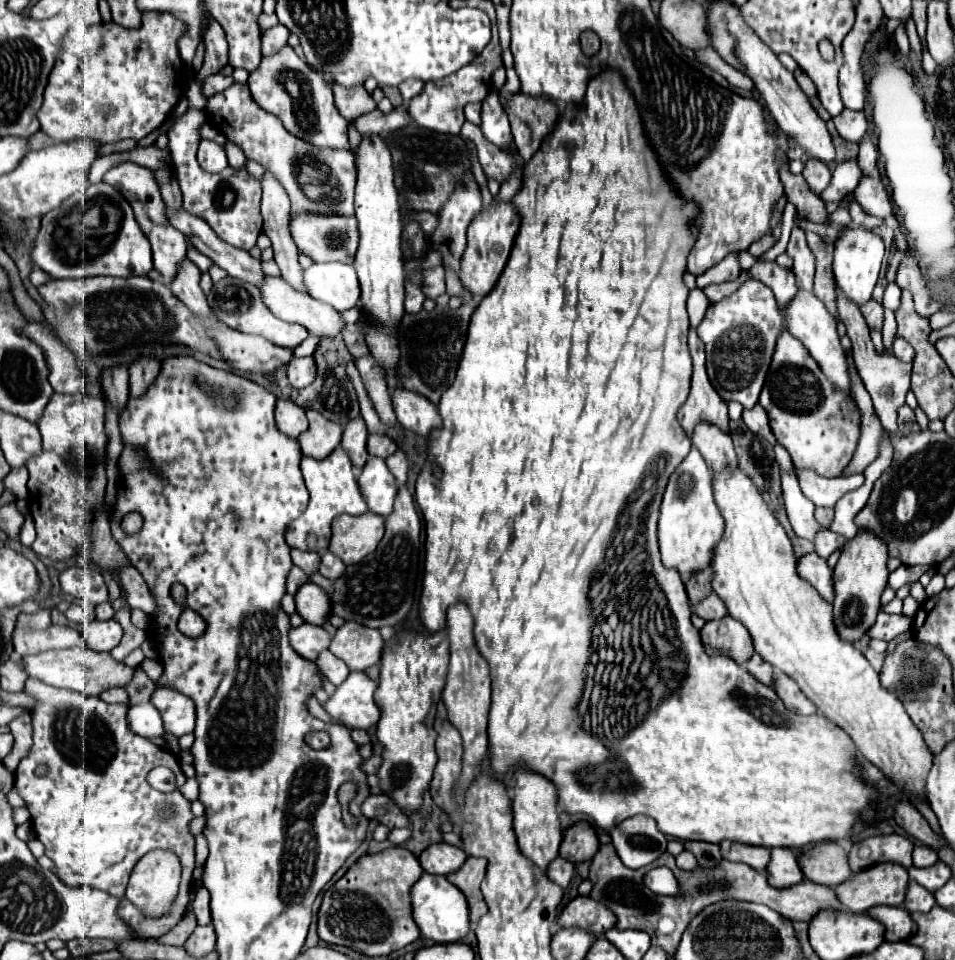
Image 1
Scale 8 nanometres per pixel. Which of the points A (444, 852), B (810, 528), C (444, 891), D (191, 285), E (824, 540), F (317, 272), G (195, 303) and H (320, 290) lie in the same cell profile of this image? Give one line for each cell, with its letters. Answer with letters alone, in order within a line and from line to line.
A
B
C
D G
E
F H

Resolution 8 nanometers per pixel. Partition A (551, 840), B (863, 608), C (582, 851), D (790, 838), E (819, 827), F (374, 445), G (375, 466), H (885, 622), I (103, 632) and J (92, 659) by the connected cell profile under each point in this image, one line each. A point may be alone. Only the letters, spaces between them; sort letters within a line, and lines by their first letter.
A
B
C
D E
F
G
H
I
J

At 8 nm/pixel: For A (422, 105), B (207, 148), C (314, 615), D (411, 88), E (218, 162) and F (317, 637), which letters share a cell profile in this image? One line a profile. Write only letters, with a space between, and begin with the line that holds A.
A
B E
C
D
F

